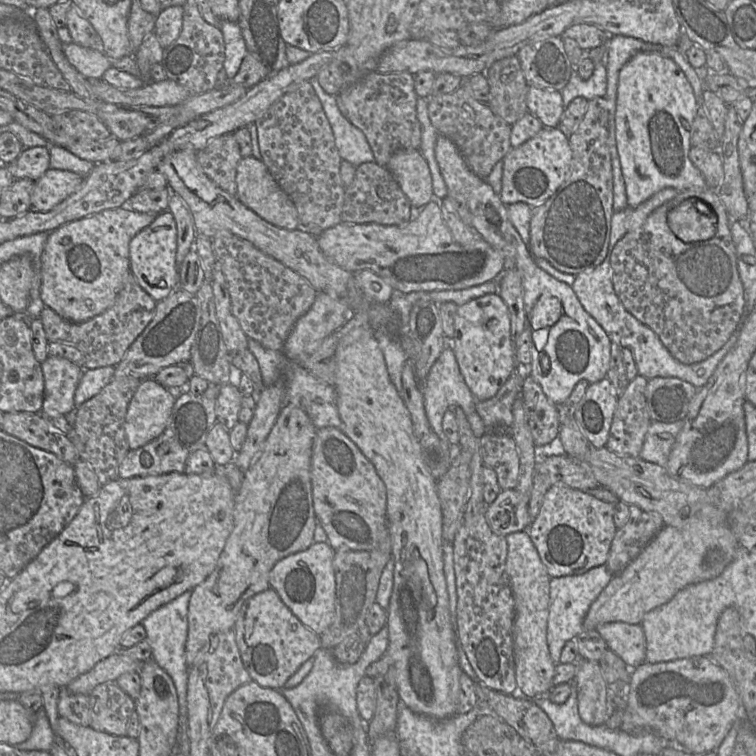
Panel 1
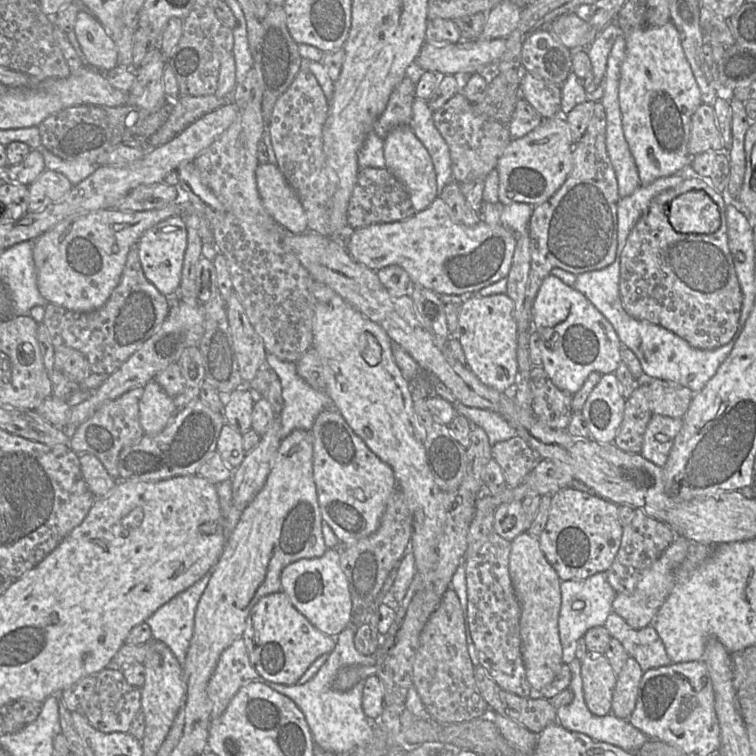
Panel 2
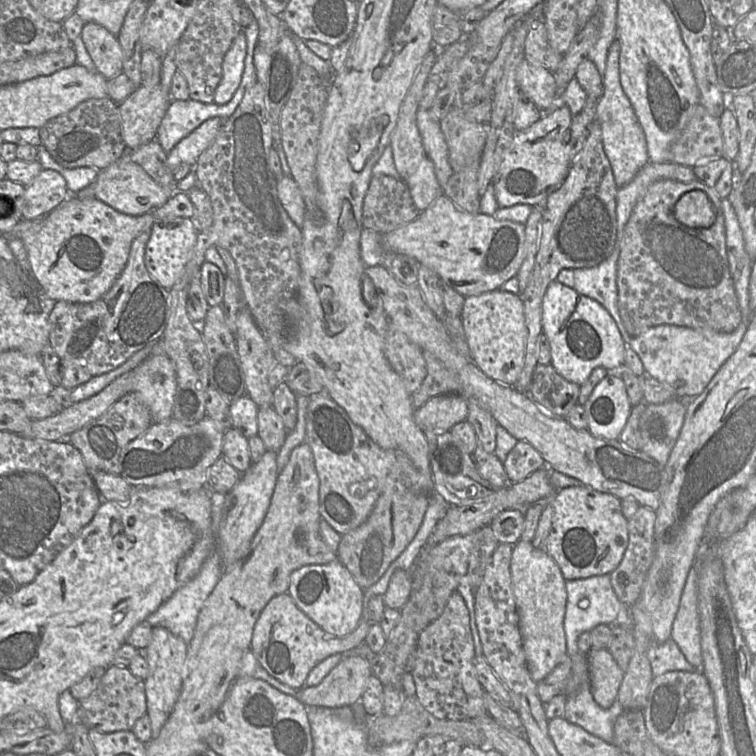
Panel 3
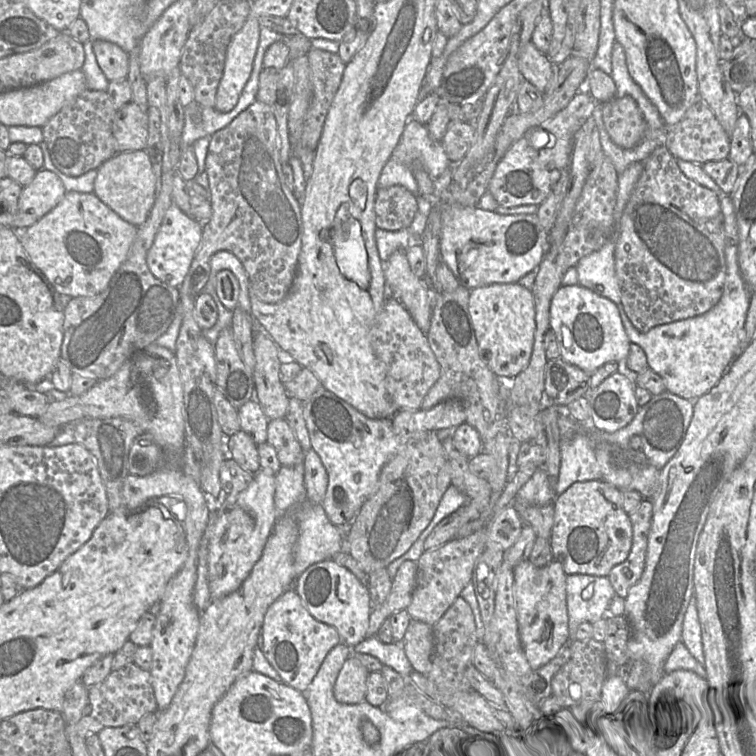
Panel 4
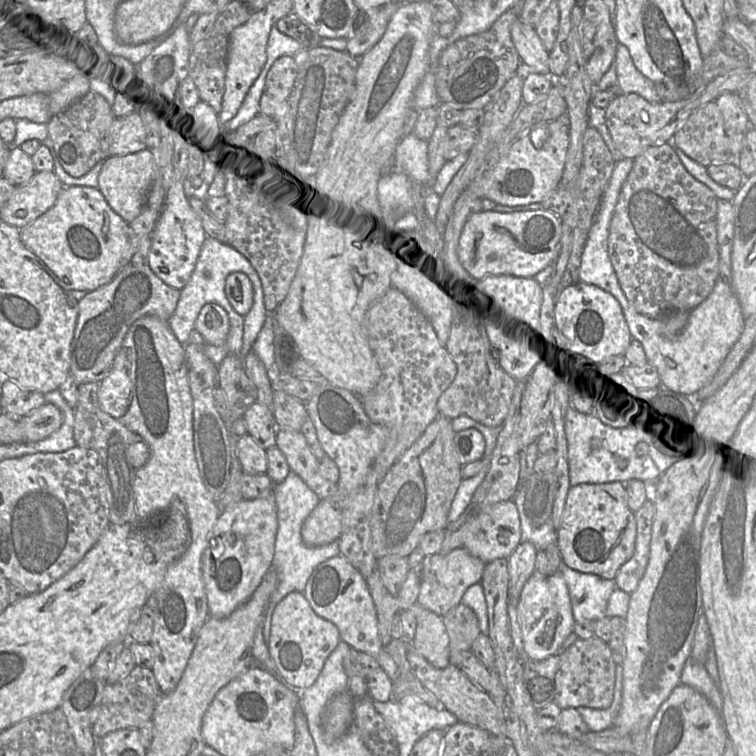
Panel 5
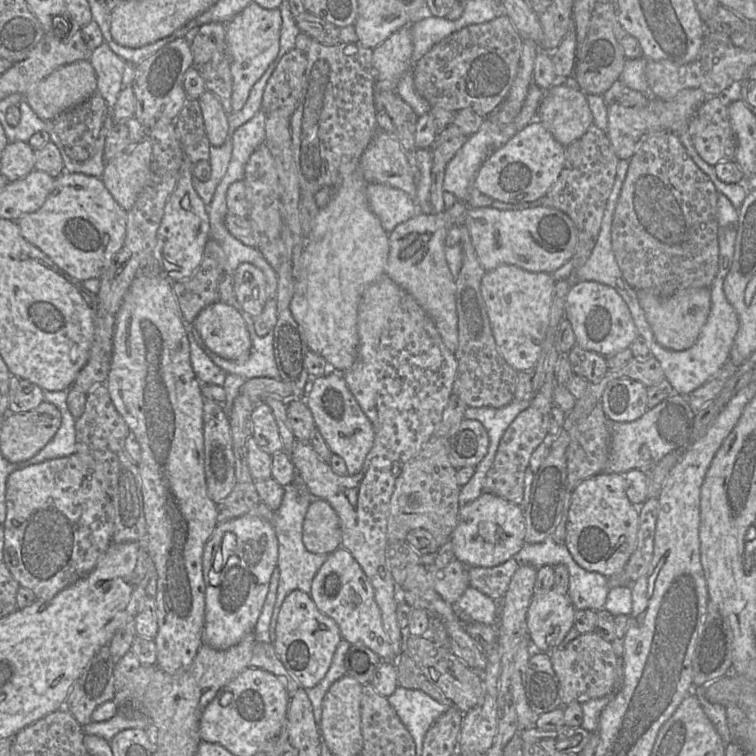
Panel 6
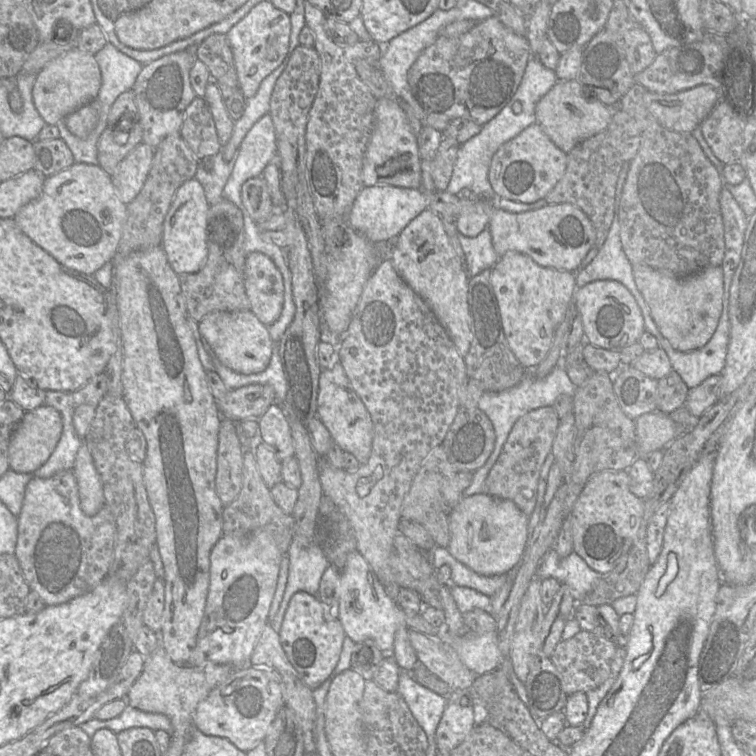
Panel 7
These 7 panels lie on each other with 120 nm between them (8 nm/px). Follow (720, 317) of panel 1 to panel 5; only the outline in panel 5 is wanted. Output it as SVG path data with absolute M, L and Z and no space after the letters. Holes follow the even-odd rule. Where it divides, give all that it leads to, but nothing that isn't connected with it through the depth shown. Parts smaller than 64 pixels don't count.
M669 142L650 146L633 159L611 220L608 250L618 282L634 309L657 319L675 311L691 311L712 292L719 278L717 197L695 179Z

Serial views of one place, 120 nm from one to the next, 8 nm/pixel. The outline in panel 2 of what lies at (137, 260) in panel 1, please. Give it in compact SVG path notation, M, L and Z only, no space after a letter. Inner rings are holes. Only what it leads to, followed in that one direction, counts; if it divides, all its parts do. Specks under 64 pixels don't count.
M172 216L148 229L138 240L137 247L145 277L167 297L179 293L187 247L187 229L182 217Z

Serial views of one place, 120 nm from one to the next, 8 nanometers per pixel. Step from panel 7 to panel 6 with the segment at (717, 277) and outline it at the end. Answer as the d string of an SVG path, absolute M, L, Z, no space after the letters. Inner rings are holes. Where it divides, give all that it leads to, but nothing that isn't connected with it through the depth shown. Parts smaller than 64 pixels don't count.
M710 287L687 288L671 296L662 296L649 289L636 290L636 294L645 312L646 320L662 347L682 351L695 344L710 312Z

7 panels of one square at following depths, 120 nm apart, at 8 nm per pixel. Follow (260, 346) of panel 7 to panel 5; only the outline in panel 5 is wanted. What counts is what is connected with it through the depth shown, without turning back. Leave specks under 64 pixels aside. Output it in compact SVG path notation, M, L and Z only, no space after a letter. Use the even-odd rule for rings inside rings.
M207 303L199 312L195 329L205 342L215 346L223 345L230 329L229 316L220 305Z

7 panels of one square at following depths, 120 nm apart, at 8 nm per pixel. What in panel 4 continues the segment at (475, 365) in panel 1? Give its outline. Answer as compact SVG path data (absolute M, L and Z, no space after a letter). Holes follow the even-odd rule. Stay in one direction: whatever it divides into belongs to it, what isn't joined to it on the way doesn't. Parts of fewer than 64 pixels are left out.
M518 283L491 284L470 291L469 315L480 356L498 378L515 378L529 364L536 330L531 290Z

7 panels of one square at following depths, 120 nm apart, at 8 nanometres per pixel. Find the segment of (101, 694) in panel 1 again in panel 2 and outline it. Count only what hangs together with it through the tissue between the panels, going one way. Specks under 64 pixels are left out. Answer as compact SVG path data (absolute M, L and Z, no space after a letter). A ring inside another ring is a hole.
M109 665L96 674L94 692L84 712L84 716L93 728L103 733L126 733L140 711L141 688L131 686L124 678L122 669Z

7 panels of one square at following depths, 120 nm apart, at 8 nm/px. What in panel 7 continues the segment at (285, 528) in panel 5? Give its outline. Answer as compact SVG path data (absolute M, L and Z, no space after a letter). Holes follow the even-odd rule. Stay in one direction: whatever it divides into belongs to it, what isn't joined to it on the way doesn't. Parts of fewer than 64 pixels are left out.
M296 534L285 556L289 558L288 581L278 612L271 621L271 626L278 633L292 596L303 591L318 597L322 575L331 564L320 544L302 546L296 540Z

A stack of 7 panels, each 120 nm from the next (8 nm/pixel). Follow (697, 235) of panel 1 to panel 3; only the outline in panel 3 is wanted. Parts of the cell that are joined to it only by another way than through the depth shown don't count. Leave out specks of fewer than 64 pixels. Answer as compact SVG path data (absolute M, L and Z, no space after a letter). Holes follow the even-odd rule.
M693 190L685 193L677 201L674 217L689 228L708 228L716 220L715 207L704 192Z

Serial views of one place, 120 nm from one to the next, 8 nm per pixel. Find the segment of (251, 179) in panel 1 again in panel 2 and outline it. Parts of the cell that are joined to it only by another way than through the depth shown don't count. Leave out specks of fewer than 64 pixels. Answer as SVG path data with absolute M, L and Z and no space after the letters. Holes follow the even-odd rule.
M259 164L256 184L267 213L285 230L301 234L308 230L303 206L295 190L275 164Z

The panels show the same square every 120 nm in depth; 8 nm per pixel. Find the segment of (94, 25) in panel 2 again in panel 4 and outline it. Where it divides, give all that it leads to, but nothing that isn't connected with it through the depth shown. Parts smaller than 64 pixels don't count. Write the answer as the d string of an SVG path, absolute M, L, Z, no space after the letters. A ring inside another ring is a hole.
M105 40L92 41L92 48L96 61L109 82L127 79L129 71L127 52Z

